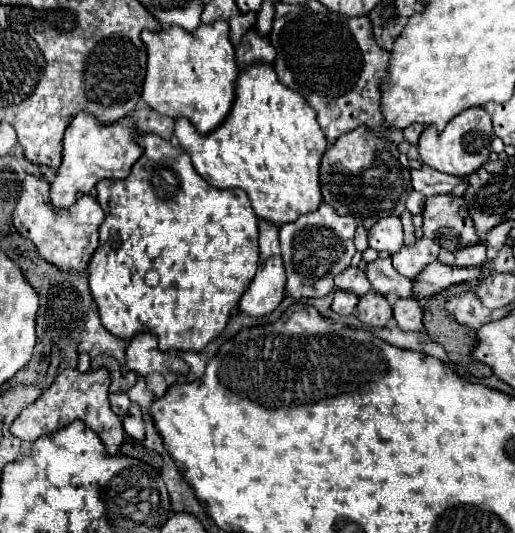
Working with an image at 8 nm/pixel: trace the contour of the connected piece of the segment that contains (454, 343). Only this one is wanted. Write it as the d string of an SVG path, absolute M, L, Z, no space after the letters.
M457 284L431 296L423 308L423 326L429 338L447 350L449 360L453 364L467 366L467 370L475 376L491 376L493 372L489 366L481 362L477 364L471 358L471 350L475 346L475 332L467 326L457 324L451 316L447 316L443 308L443 298L449 298L455 292L465 292L465 290L467 290L467 284Z

